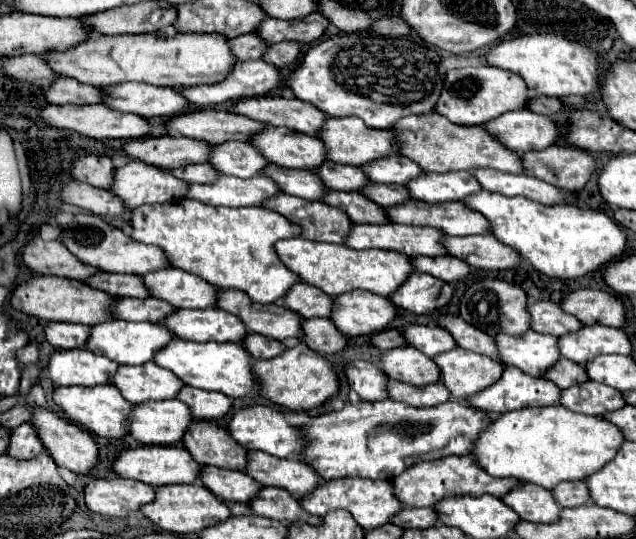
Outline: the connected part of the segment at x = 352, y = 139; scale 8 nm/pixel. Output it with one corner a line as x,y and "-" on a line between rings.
344,116
344,118
326,118
322,128
318,130
316,138
320,138
326,146
326,160
338,162
338,164
350,164
350,166
364,166
372,160
392,156
396,154
396,144
390,130
374,130
364,126
360,118
356,116

